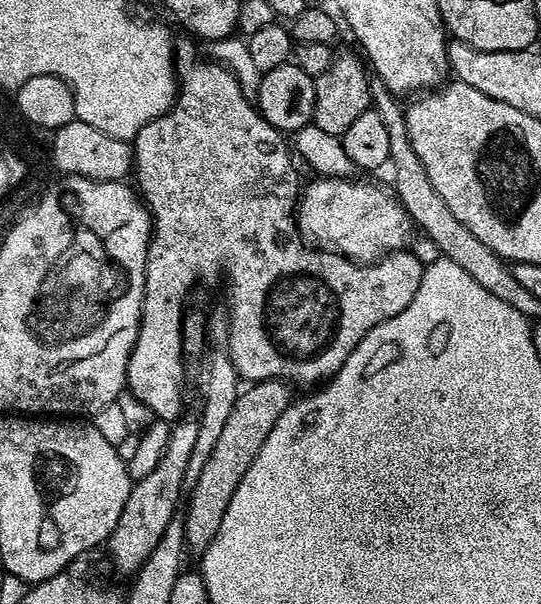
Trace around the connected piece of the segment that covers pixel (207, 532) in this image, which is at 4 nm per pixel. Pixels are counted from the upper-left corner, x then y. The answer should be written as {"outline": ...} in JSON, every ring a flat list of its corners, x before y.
{"outline":[[266,378,263,382,252,382,239,392,229,420,214,445,205,468,197,479,197,484,189,491,189,499,185,502,183,523,185,524,184,543,196,552,206,550,208,544,217,536,217,528,221,528,221,520,225,520,225,508,229,508,229,500,233,500,233,492,237,492,237,484,241,484,241,476,249,472,249,464,253,464,253,456,265,444,269,432,273,432,273,424,281,420,281,412,285,412,293,401,292,387,282,378]]}

